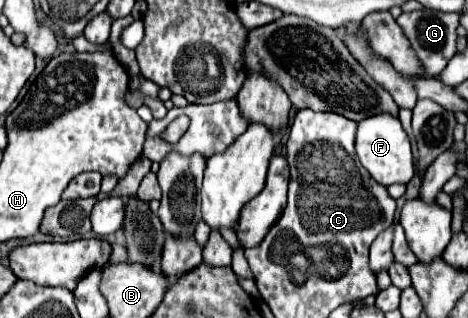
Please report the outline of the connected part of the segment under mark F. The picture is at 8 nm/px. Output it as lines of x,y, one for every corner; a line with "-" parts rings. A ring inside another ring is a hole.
379,113
379,115
371,115
365,117
357,123
357,157
361,161
361,165
369,171
369,175
389,187
393,183
409,183
411,177
415,175
415,167
413,167
413,157
411,157
411,143
407,133
403,131
401,123
397,117
389,115
389,113

